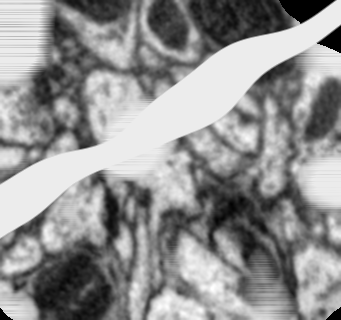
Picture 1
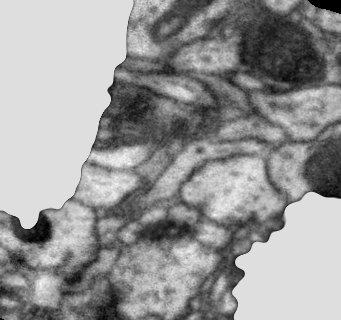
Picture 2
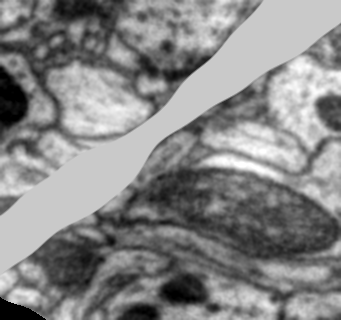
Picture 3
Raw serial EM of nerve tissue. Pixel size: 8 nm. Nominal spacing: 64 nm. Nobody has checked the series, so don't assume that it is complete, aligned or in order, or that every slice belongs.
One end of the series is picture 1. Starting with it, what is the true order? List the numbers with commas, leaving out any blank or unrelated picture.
1, 2, 3

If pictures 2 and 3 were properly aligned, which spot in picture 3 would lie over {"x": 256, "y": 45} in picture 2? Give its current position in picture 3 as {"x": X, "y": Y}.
{"x": 94, "y": 270}

